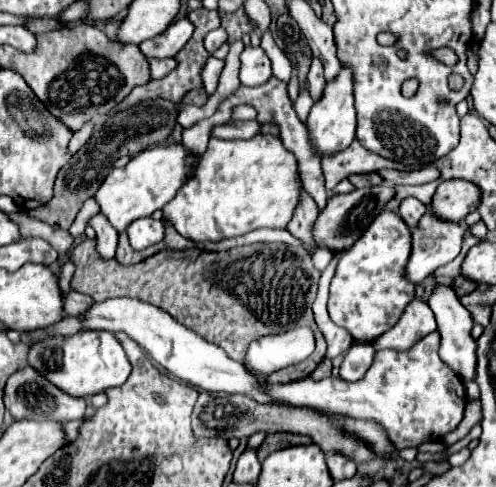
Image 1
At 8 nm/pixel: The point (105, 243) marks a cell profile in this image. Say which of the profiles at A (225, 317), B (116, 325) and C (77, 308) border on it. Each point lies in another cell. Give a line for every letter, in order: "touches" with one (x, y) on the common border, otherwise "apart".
A: touches (99, 254)
B: apart
C: apart

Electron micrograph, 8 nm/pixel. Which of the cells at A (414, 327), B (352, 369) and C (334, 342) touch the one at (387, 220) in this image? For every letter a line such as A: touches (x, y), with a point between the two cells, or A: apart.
A: touches (395, 322)
B: touches (364, 341)
C: touches (327, 308)

